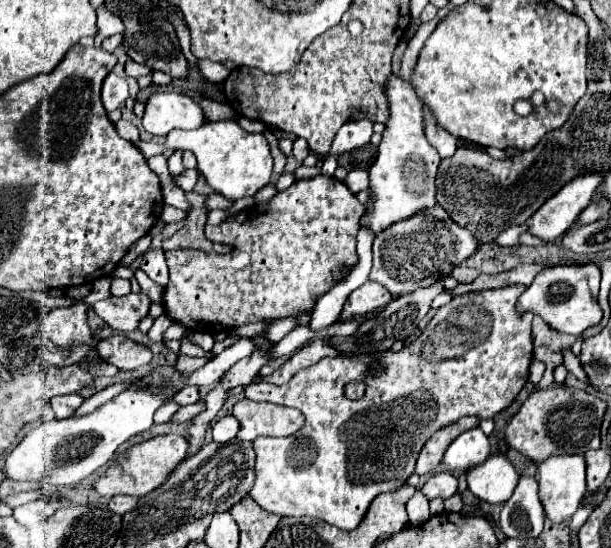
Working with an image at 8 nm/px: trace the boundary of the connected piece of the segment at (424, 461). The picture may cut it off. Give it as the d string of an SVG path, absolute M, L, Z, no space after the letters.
M465 416L465 418L461 418L461 420L453 422L453 424L437 430L437 432L427 440L427 444L423 446L423 450L421 450L421 454L419 454L419 460L417 460L417 466L415 466L415 472L423 476L423 474L429 474L431 470L435 470L435 468L441 464L443 454L445 454L445 450L449 448L449 444L451 444L457 436L461 436L461 432L467 432L467 430L477 428L477 426L479 426L479 420L477 420L475 416Z

